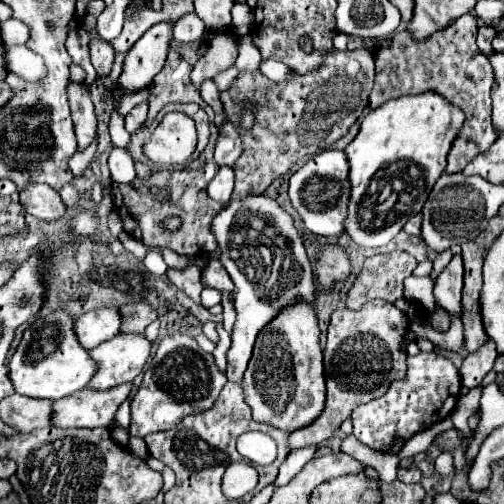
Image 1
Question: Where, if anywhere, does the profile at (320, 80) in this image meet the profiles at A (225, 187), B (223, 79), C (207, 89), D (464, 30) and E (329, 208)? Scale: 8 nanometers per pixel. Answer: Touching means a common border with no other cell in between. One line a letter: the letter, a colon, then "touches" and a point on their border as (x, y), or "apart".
A: touches (233, 182)
B: touches (232, 83)
C: touches (221, 103)
D: touches (373, 81)
E: touches (308, 158)

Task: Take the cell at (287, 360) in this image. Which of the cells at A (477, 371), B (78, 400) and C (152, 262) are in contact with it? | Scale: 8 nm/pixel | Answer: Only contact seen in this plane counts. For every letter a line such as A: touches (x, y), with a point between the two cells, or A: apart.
A: apart
B: apart
C: apart

